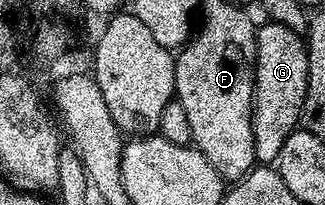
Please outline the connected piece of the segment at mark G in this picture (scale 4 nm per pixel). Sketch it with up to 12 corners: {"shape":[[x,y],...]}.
{"shape":[[257,30],[253,138],[273,163],[305,111],[306,38]]}

